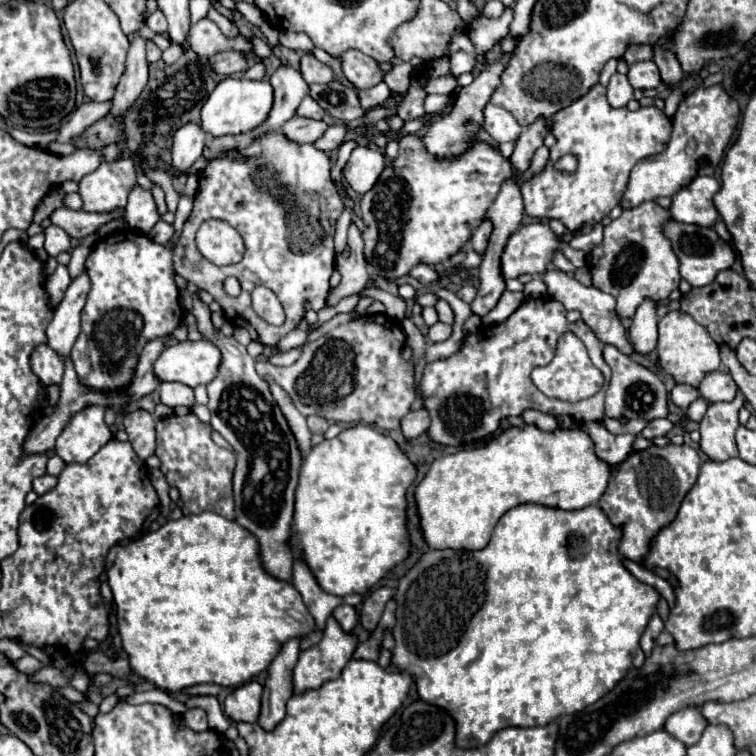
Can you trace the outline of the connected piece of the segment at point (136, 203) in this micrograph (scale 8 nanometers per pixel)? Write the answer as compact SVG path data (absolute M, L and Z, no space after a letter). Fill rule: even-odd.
M135 186L131 190L129 204L125 206L125 220L129 222L131 230L145 232L145 234L159 222L157 206L151 192L143 190L141 186Z

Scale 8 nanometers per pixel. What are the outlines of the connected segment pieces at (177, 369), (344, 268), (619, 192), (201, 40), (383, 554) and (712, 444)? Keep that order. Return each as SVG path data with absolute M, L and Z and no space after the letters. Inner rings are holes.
M211 340L175 342L163 350L155 362L155 374L161 382L181 382L191 388L209 384L219 370L221 352Z
M355 224L349 226L349 248L351 248L351 256L343 258L341 262L337 262L337 270L341 272L341 282L339 286L331 288L327 294L327 306L335 306L341 298L357 294L365 288L365 282L369 280L369 264L365 260L363 254L363 238L361 232L357 230Z
M595 84L583 98L559 110L553 118L553 136L557 144L551 148L551 160L545 170L531 182L521 186L525 214L539 220L561 220L569 230L593 226L601 222L623 198L631 168L647 158L663 152L671 136L671 120L655 106L631 112L627 108L611 108L605 98L605 86ZM565 156L577 156L575 172L559 172L553 164Z
M207 18L199 20L197 24L191 24L189 46L197 56L203 56L203 58L209 58L211 54L221 52L221 50L239 50L243 54L251 52L249 38L245 38L245 36L227 38L221 34L217 24Z
M355 424L347 430L343 430L341 434L337 434L331 440L323 440L321 444L313 446L309 450L309 454L303 458L303 466L301 466L301 474L299 474L299 486L297 486L297 494L295 494L295 518L293 518L293 528L295 534L291 538L291 546L299 548L301 558L309 564L309 568L313 570L319 586L335 596L347 596L347 594L367 594L371 590L371 586L375 586L395 564L403 562L409 552L411 552L411 542L409 542L409 530L407 530L407 488L415 482L417 478L417 468L413 466L413 462L405 456L405 452L399 448L399 444L381 434L379 430L375 430L373 426L367 424Z
M738 390L735 400L709 404L707 414L701 420L701 450L709 456L709 460L723 462L735 458L737 444L735 444L735 430L739 428L739 408L743 406L745 398Z

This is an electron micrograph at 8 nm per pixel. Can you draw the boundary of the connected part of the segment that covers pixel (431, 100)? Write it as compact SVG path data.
M455 92L443 94L443 96L439 96L439 94L429 94L427 100L425 100L425 110L427 110L427 114L441 114L441 112L445 110L445 106L447 106L449 102L455 102L455 100L457 100L457 94L455 94Z

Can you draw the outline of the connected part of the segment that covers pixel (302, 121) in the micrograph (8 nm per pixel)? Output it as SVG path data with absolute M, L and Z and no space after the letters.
M295 116L295 118L291 118L289 122L285 122L281 126L281 132L289 140L303 144L303 142L315 142L315 140L319 140L325 134L327 128L329 126L323 120L309 120L309 118Z

